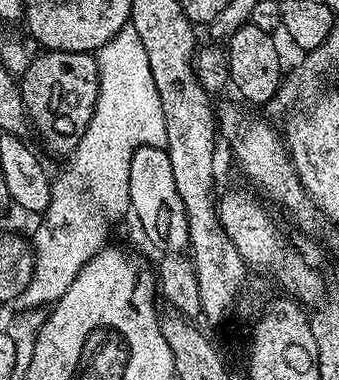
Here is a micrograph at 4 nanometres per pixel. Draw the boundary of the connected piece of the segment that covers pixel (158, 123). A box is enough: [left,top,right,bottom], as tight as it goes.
[17,26,166,309]

